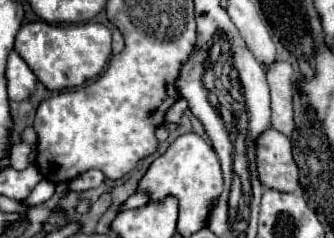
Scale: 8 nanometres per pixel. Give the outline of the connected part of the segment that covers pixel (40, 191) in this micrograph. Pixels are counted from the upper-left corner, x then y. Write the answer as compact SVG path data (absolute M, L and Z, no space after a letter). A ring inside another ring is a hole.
M43 180L43 182L39 182L39 184L31 190L31 196L25 200L25 204L29 204L29 206L43 204L43 202L47 202L47 200L53 196L53 190L55 190L55 186L53 186L49 180Z

